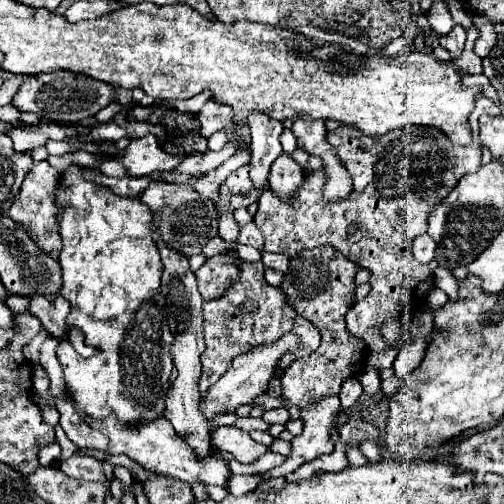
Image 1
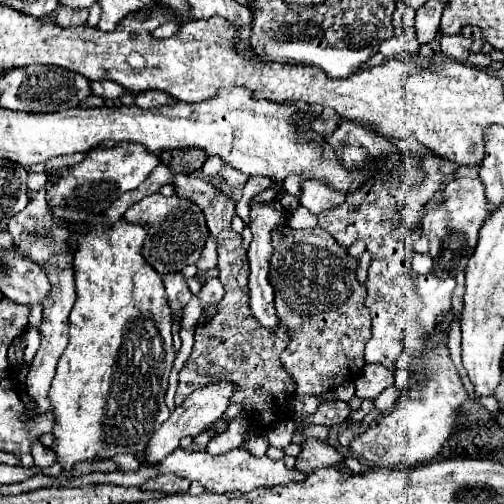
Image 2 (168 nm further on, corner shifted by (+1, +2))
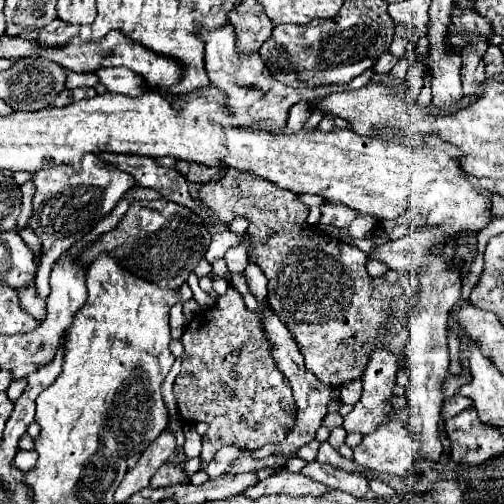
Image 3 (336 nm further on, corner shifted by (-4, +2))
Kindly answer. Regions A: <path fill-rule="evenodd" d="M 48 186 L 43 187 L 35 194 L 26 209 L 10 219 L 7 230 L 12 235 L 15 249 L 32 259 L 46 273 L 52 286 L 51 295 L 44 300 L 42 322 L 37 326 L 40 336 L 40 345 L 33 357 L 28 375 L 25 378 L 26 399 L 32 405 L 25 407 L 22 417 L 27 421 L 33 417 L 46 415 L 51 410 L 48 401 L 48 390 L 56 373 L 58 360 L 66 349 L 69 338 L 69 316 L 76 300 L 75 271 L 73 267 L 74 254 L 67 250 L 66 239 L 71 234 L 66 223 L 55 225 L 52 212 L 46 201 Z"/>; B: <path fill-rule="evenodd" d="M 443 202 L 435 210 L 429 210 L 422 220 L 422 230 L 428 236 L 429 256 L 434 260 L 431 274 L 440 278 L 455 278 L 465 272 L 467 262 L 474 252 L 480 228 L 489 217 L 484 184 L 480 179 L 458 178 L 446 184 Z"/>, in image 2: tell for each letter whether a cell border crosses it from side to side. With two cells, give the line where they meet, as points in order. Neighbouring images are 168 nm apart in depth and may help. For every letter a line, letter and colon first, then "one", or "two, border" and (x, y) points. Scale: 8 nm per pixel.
A: one
B: one

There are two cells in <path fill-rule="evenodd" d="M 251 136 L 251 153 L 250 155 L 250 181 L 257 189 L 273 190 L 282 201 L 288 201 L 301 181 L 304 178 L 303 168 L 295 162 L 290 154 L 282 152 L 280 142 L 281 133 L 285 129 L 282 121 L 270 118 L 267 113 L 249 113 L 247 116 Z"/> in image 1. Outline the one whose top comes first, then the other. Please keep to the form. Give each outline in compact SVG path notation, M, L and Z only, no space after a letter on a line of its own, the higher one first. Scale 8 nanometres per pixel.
M249 113L247 116L251 136L250 181L257 189L268 189L268 174L273 162L282 154L282 121L270 118L267 113Z
M282 152L276 162L273 162L268 174L268 189L273 190L282 201L288 201L304 178L303 168L291 157Z

